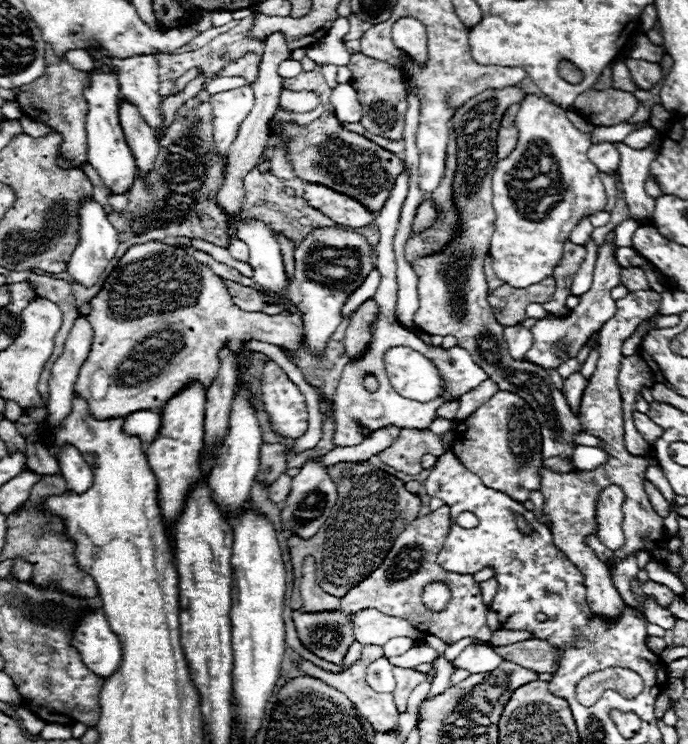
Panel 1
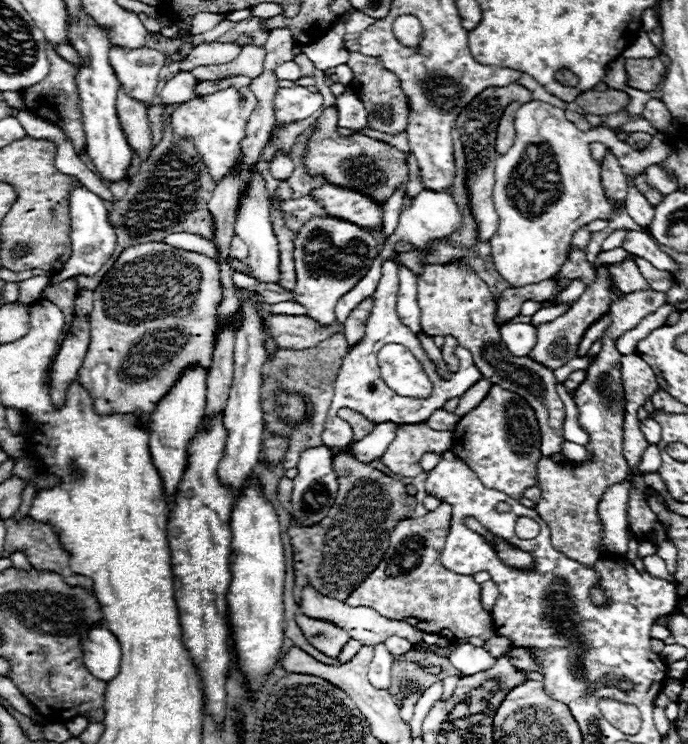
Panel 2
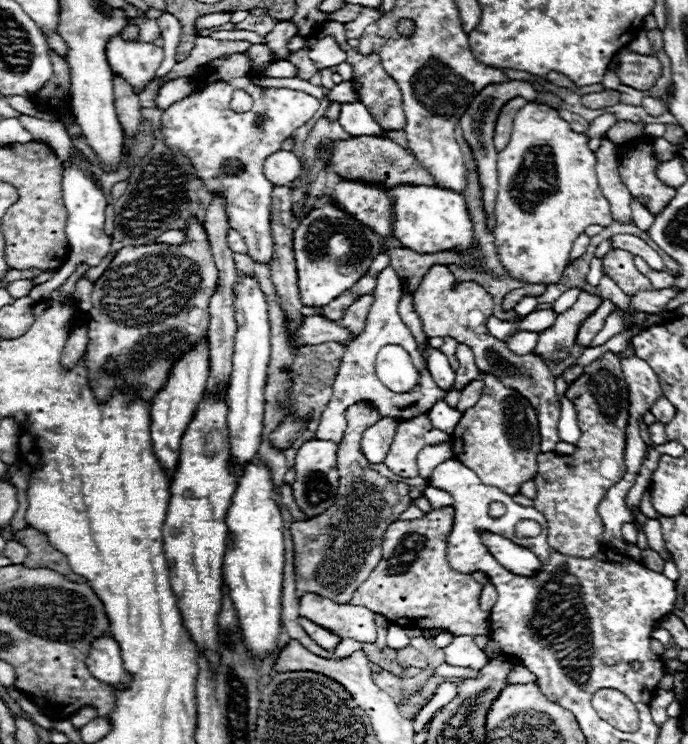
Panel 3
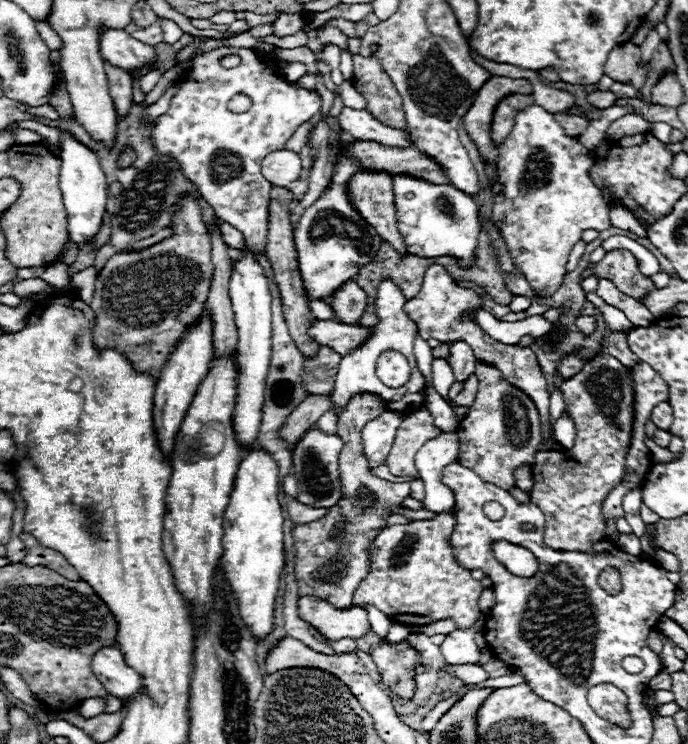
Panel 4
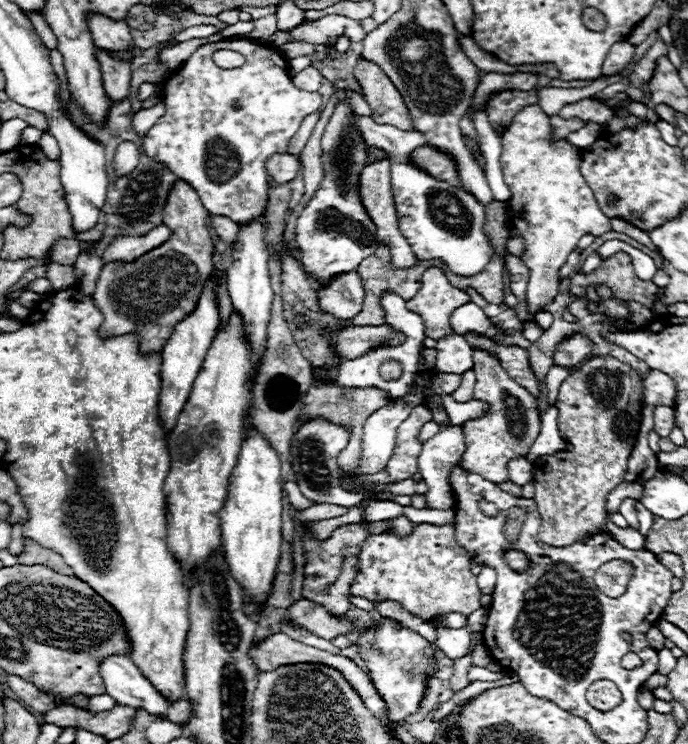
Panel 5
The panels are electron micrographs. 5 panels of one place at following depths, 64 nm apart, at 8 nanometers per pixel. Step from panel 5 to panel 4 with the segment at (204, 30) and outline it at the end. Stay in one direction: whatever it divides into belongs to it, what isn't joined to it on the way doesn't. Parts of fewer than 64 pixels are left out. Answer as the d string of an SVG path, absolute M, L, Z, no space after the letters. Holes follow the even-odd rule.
M168 18L162 20L162 30L164 30L164 44L174 44L182 36L182 30L176 26L176 22Z

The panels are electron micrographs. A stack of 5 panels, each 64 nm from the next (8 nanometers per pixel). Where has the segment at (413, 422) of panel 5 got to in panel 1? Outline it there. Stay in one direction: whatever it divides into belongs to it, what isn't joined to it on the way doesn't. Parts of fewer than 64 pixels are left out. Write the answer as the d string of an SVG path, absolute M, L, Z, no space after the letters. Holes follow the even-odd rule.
M402 428L398 440L382 450L378 456L384 464L406 472L406 474L418 474L422 472L420 460L424 454L442 456L444 454L444 442L452 442L452 432L448 432L444 438L438 438L430 430L418 430Z

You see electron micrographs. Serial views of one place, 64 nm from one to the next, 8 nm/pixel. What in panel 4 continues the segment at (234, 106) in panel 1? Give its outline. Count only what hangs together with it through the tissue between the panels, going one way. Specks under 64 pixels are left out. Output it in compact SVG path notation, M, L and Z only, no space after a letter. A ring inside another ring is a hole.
M218 48L210 54L198 56L194 60L194 66L186 72L186 76L180 80L182 88L170 102L170 108L166 114L162 114L156 120L156 128L152 130L152 140L158 148L158 152L172 156L176 162L180 162L184 176L188 176L196 186L202 198L210 204L210 208L228 224L238 228L244 234L244 240L252 252L266 254L266 242L268 242L268 204L270 204L270 190L272 184L262 176L262 160L274 150L282 150L286 140L302 126L306 120L310 120L320 110L320 98L308 90L294 88L280 74L274 70L274 62L262 60L254 50L250 48ZM236 54L240 56L240 64L236 68L224 68L220 64L222 56ZM244 92L252 98L252 108L242 114L234 114L228 110L228 100Z

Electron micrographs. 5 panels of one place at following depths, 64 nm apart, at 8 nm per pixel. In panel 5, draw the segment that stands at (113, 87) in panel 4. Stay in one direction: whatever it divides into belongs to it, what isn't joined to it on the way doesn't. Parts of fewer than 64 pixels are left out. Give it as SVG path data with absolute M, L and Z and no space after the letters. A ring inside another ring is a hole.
M96 48L96 58L102 66L102 78L104 78L106 94L112 100L128 98L128 92L130 92L130 64L124 64L124 62L112 58L110 54L102 52L100 48Z

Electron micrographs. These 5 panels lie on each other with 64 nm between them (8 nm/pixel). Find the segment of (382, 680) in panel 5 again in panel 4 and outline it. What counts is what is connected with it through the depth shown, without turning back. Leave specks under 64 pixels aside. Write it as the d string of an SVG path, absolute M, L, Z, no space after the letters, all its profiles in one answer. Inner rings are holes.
M384 640L384 644L374 650L372 660L380 668L384 682L388 686L392 686L400 698L412 696L416 652L410 648L408 642L390 644L390 642Z

